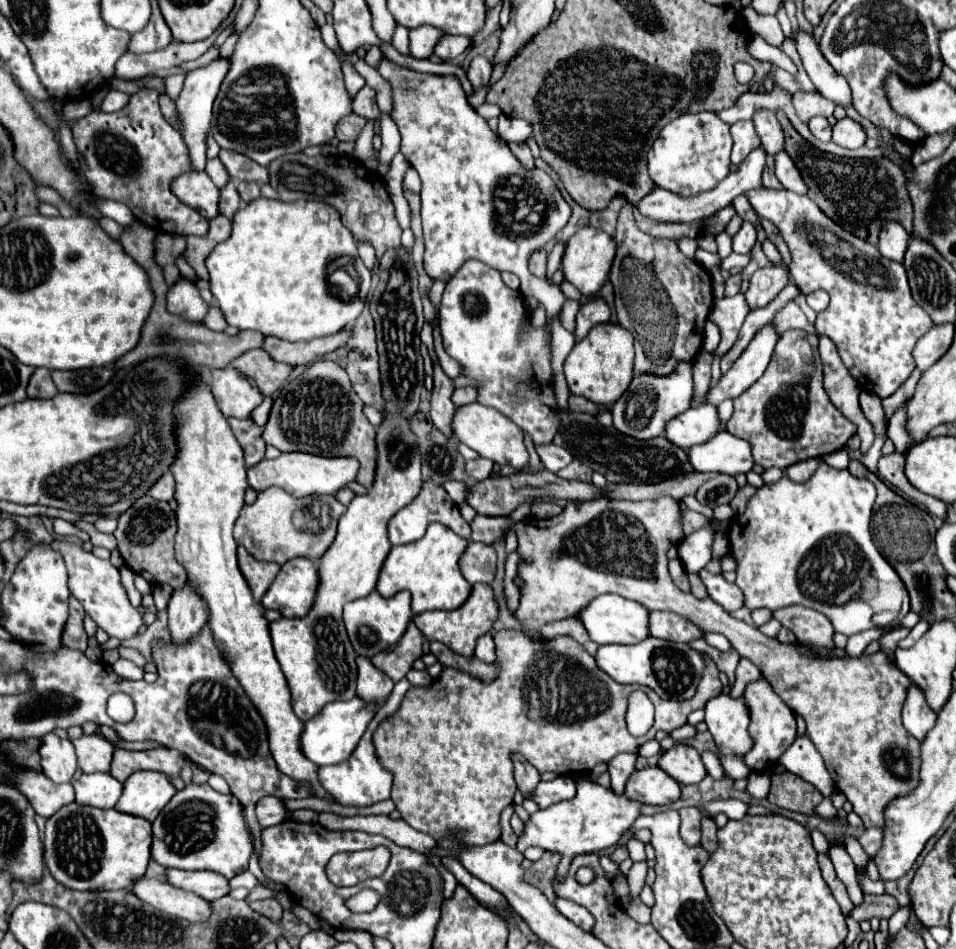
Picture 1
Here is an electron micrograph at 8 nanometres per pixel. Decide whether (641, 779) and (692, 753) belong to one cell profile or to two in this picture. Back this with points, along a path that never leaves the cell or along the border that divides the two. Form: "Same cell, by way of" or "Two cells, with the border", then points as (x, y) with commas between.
Two cells, with the border (657, 764), (660, 768), (662, 768), (662, 770), (664, 770), (664, 772), (667, 772), (674, 780), (677, 780), (681, 785)

